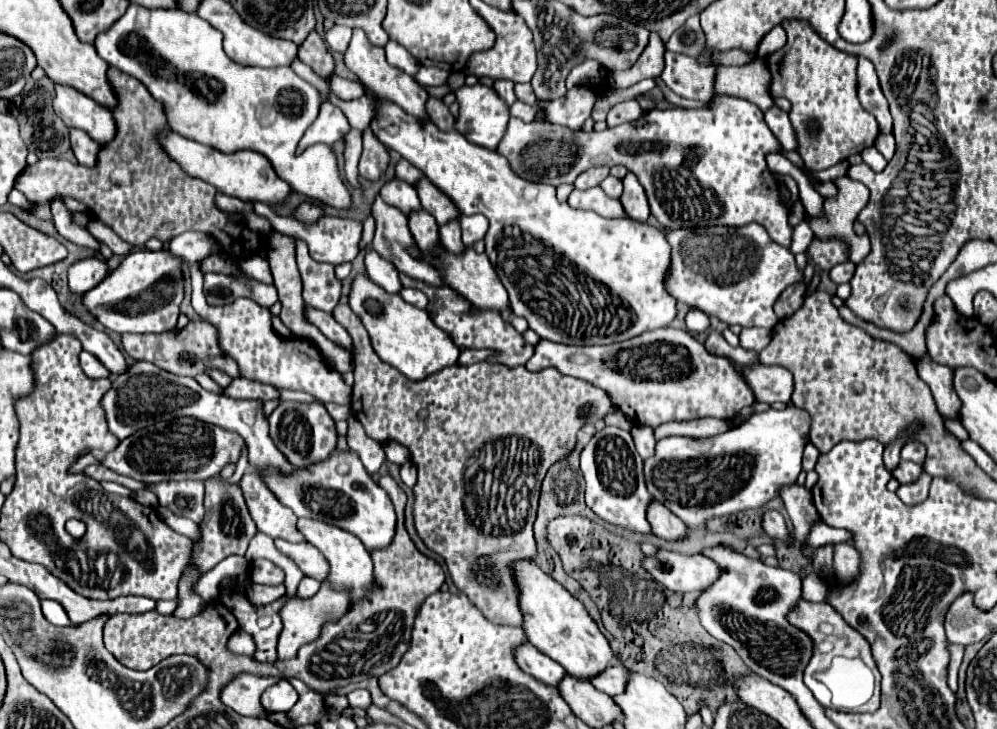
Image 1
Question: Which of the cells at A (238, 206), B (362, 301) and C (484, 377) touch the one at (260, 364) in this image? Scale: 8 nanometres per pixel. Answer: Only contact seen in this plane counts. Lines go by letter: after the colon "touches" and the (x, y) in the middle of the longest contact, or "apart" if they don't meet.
A: apart
B: apart
C: touches (351, 395)

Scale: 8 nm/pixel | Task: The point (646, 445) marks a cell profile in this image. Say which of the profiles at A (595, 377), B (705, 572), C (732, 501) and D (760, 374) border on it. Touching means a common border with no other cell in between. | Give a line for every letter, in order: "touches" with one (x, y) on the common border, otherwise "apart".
A: touches (644, 424)
B: apart
C: touches (653, 452)
D: apart

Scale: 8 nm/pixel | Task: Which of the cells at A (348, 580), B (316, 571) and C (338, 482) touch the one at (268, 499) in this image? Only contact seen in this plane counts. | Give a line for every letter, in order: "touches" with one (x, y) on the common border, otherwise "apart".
A: touches (299, 530)
B: touches (289, 541)
C: touches (275, 495)

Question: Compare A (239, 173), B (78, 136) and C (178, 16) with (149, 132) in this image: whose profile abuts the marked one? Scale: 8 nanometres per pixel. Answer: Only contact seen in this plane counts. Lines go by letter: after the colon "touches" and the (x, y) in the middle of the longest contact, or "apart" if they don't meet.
A: touches (179, 164)
B: touches (89, 166)
C: touches (147, 89)

